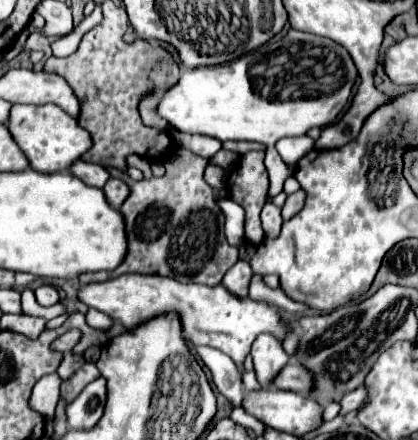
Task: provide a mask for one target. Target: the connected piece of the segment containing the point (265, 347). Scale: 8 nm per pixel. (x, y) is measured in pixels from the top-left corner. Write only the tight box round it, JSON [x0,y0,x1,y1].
[252,335,288,389]

